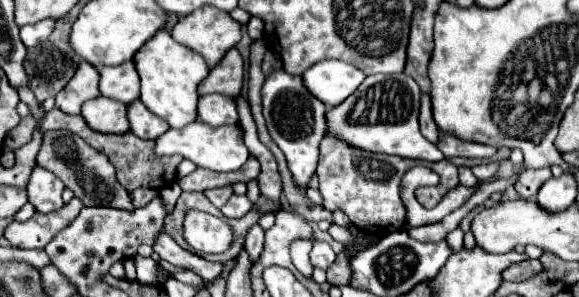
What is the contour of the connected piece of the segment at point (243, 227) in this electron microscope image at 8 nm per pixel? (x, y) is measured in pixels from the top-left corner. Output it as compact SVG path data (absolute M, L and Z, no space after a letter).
M247 212L247 214L245 214L243 218L239 218L239 220L227 220L227 224L231 224L231 228L233 228L233 232L235 232L235 240L233 240L233 244L231 244L231 248L229 248L227 252L215 254L215 256L211 256L209 260L221 262L221 264L235 260L237 254L239 254L239 250L244 248L247 230L249 230L255 222L259 222L259 218L261 218L261 214L257 214L257 212Z

